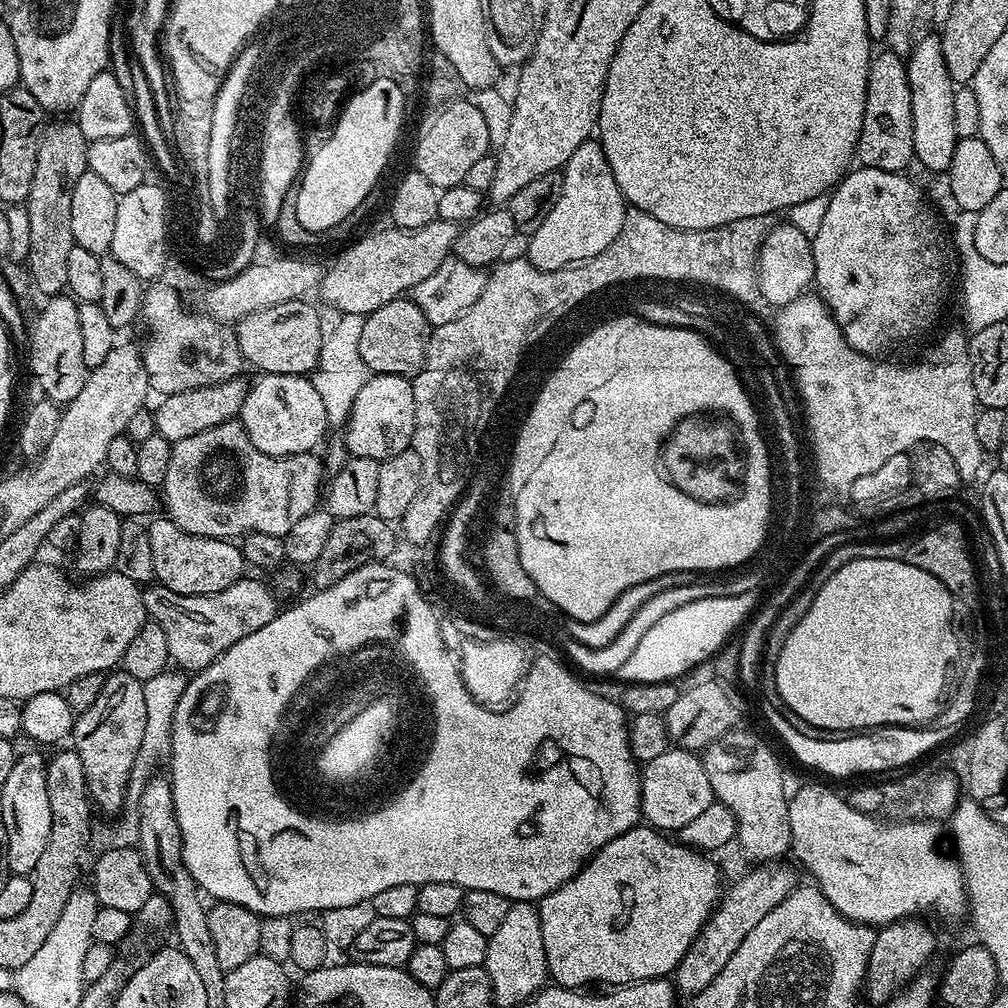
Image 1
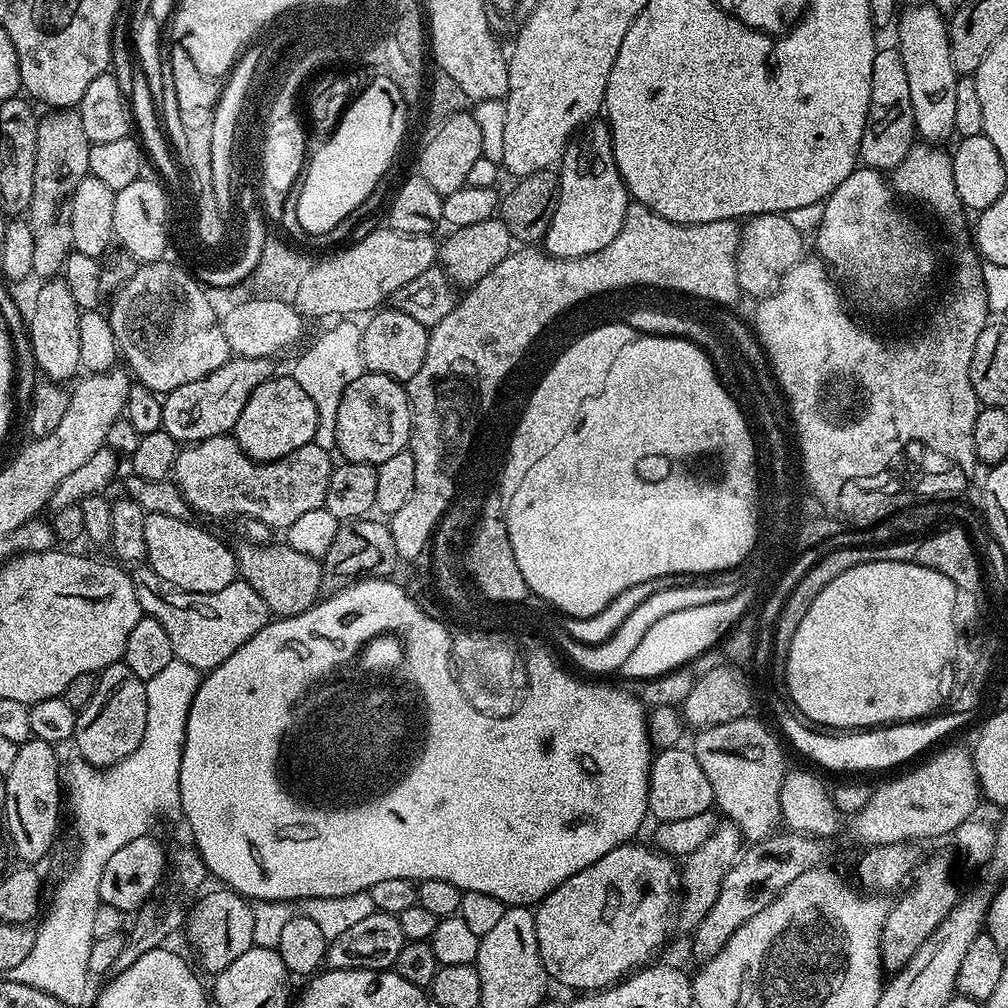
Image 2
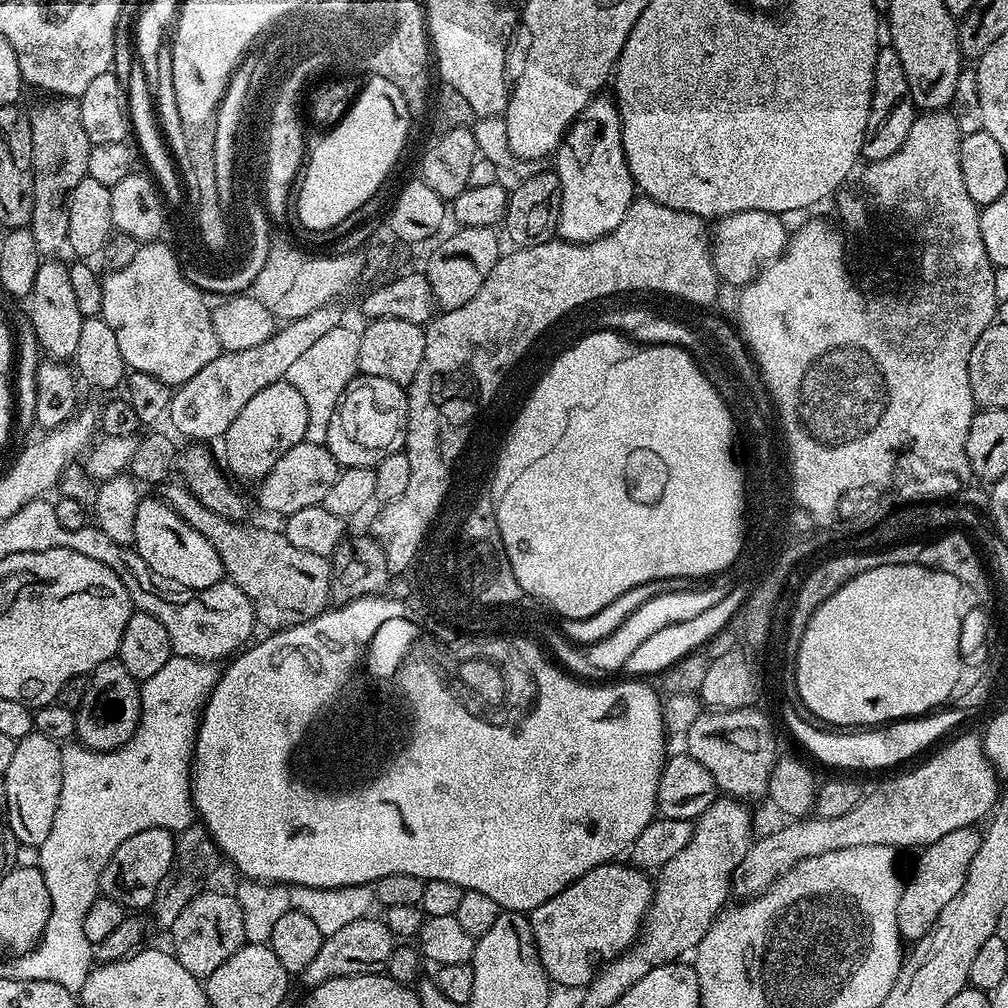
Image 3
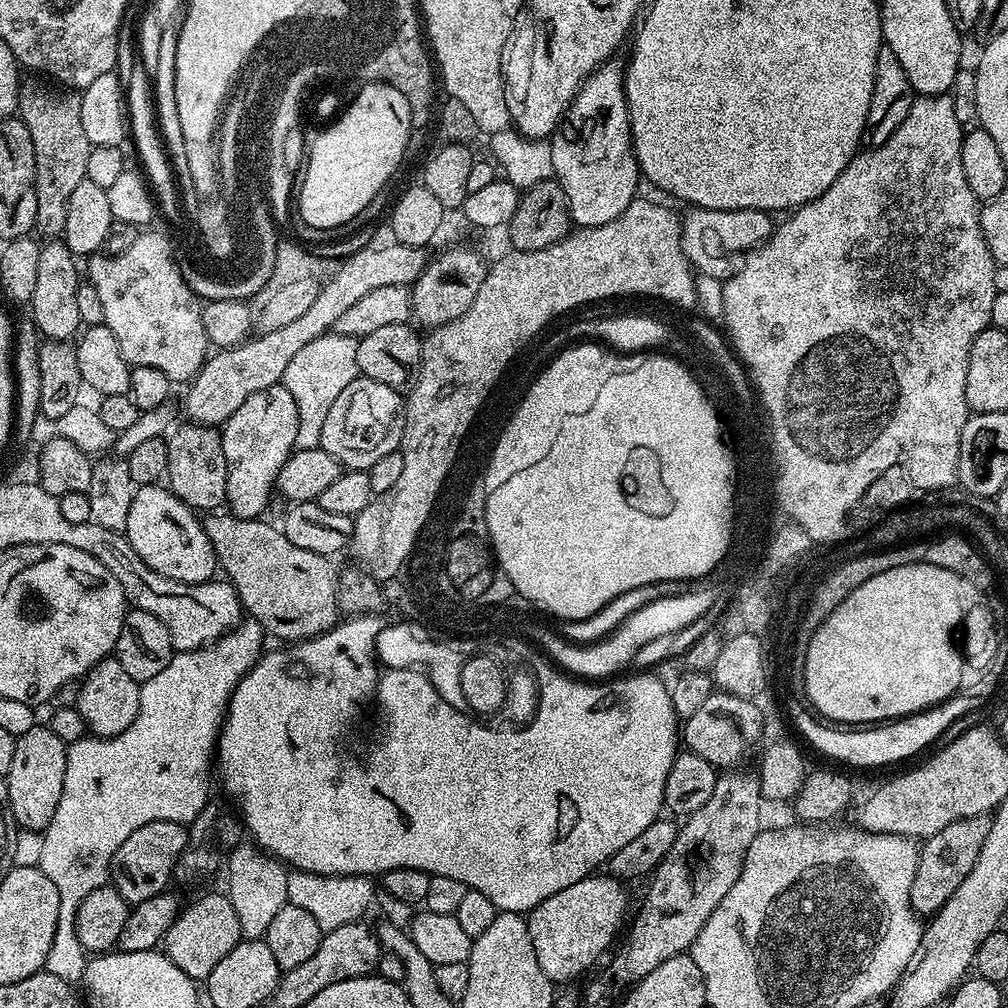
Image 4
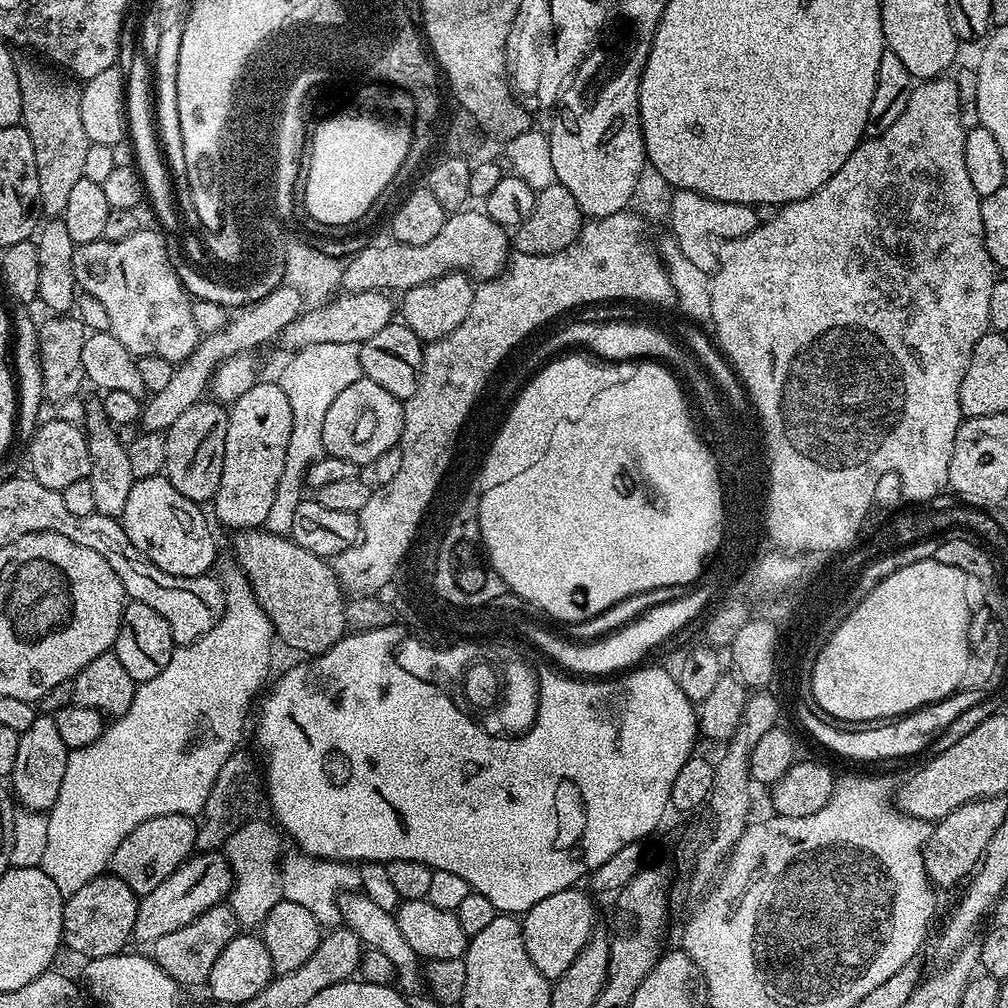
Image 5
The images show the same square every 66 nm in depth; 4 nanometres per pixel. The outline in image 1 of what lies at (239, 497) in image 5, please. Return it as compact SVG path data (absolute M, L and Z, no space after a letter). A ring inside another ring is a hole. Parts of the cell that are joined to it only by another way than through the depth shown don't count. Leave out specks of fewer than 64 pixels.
M260 374L251 381L242 410L238 417L250 442L271 456L293 456L299 452L311 452L325 443L324 435L330 432L326 418L326 406L318 390L314 390L308 376L294 374Z

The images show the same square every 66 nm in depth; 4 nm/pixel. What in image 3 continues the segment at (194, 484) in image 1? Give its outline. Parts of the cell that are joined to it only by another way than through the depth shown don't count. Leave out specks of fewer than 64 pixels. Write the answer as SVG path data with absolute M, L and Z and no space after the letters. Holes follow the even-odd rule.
M307 442L298 446L290 446L278 462L259 481L260 504L268 512L273 512L279 518L286 518L290 514L298 514L298 510L306 510L306 506L323 504L330 486L334 486L334 478L342 470L342 465L330 454L328 447L322 444Z

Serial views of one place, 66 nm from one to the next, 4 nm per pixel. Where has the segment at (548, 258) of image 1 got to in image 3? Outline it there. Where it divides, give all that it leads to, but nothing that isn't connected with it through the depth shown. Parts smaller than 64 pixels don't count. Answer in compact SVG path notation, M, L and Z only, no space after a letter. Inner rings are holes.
M611 95L597 96L576 116L554 153L555 160L554 171L562 182L562 210L556 227L559 239L588 244L613 232L632 205L634 185L622 146L620 111Z

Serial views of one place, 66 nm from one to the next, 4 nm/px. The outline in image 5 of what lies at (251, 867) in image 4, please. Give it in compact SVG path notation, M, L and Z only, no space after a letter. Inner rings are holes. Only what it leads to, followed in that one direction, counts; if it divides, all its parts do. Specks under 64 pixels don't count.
M253 818L247 824L243 824L229 838L226 845L226 855L232 868L233 879L230 907L236 916L237 925L244 930L259 929L264 923L266 914L270 914L270 910L274 910L274 906L278 906L278 902L284 899L278 863L282 856L281 833L271 823L269 824L263 824L260 818Z

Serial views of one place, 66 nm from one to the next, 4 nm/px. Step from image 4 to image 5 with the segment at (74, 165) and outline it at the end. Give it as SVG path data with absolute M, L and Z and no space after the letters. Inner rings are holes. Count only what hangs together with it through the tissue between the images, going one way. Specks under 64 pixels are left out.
M24 54L16 62L18 87L22 89L22 127L26 134L30 134L30 142L34 142L39 207L45 217L60 218L66 210L72 187L84 177L86 170L86 150L90 142L82 126L81 85L75 79L61 74L55 67L31 58L36 59Z

